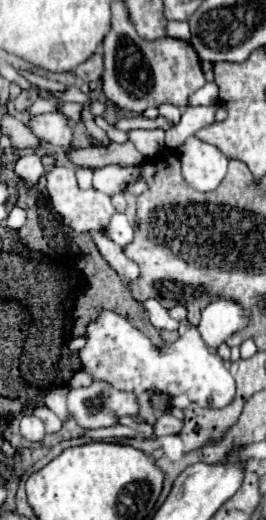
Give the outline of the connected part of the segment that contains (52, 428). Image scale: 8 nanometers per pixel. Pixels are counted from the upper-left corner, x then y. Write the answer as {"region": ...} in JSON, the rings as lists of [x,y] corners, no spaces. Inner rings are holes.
{"region":[[[46,406],[34,408],[34,416],[38,416],[38,418],[44,422],[46,432],[58,432],[60,426],[62,426],[62,420],[60,420],[52,410],[48,410]]]}

